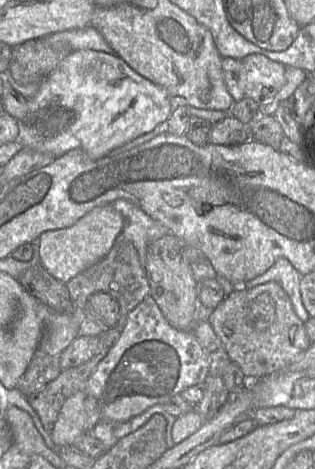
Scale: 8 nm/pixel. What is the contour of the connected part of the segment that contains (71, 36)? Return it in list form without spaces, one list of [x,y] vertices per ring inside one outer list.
[[[93,27],[57,32],[42,39],[46,39],[48,43],[67,43],[72,51],[91,49],[115,54],[102,35]]]

